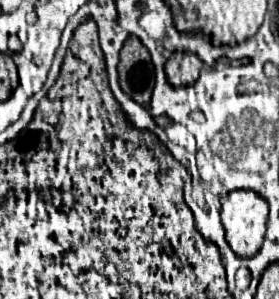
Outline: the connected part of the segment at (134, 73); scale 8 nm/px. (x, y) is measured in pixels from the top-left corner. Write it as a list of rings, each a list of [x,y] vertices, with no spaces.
[[[128,36],[120,50],[118,76],[122,90],[146,106],[154,88],[154,68],[146,46],[136,36]]]

